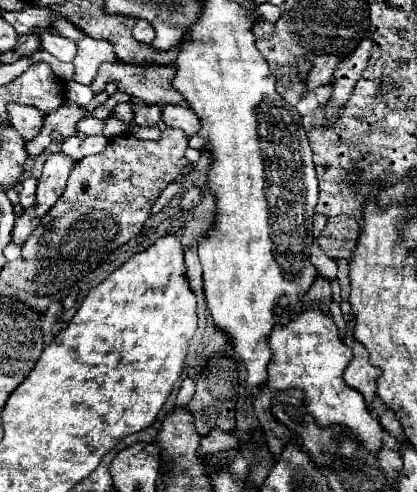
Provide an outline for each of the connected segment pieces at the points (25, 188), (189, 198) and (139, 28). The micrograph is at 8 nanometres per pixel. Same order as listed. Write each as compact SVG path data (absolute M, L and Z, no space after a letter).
M25 179L19 191L19 205L21 207L31 207L35 203L35 189L37 189L37 179Z
M189 187L189 189L183 191L183 195L181 195L181 199L179 199L179 207L185 209L185 211L189 211L189 209L195 207L199 201L201 201L201 191L199 191L197 187Z
M137 19L135 27L133 27L133 37L145 45L149 45L153 39L155 39L155 29L151 27L149 21L141 21Z

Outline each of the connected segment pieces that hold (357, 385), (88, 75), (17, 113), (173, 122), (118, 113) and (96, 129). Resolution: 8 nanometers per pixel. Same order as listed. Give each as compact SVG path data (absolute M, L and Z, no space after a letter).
M347 339L347 345L353 349L353 359L349 363L349 367L345 369L345 383L349 387L353 387L355 391L359 391L367 403L367 409L371 411L371 401L375 397L375 383L377 383L377 377L379 377L379 369L375 369L371 363L369 363L369 355L365 351L363 345L353 345L353 339Z
M83 37L81 41L77 41L77 55L73 59L73 65L75 65L73 79L77 83L89 85L97 75L97 67L103 61L113 63L115 59L117 57L113 53L113 47L107 41L97 41L97 39L91 39L91 37Z
M11 103L7 113L11 119L11 125L17 129L17 133L21 133L25 143L29 143L31 139L35 139L39 135L45 115L47 115L47 113L41 113L39 109L33 109L27 105L17 105L17 103Z
M163 105L161 109L161 119L169 125L169 127L177 127L177 129L185 129L187 137L195 135L199 131L199 119L195 113L191 113L189 107L183 105Z
M131 101L120 103L113 109L110 116L125 121L125 123L131 123L131 121L133 121L132 107L133 104Z
M87 117L87 119L81 119L75 129L77 133L83 133L83 135L101 135L101 121L99 119L93 119L93 117Z

